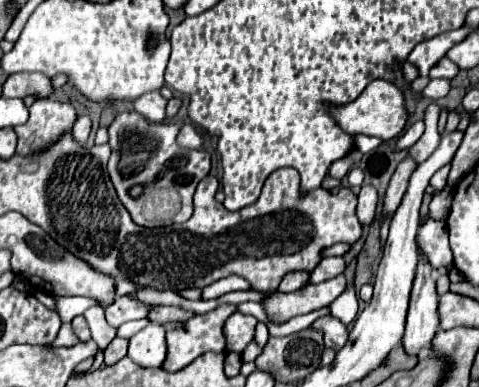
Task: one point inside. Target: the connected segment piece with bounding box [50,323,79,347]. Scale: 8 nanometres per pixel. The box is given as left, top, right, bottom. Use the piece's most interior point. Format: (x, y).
(66, 338)

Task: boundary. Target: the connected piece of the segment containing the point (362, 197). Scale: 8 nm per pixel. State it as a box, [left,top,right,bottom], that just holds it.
[358,186,378,226]

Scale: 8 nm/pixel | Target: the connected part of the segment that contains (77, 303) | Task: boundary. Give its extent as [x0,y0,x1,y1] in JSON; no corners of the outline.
[56,298,99,322]

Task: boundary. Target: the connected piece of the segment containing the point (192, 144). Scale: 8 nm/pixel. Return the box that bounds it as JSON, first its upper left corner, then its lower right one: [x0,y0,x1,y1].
[178,124,202,148]

